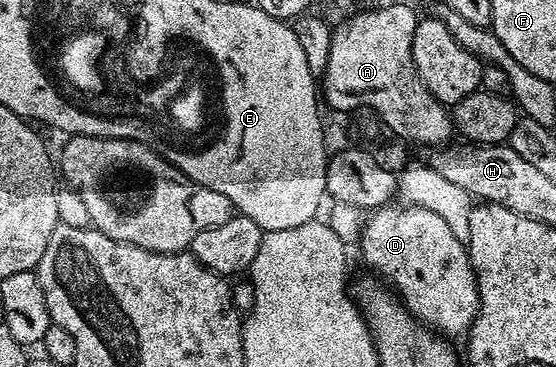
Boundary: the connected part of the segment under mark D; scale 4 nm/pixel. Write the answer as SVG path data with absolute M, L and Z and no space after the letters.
M396 205L379 207L367 215L358 243L365 264L385 278L383 281L391 287L404 309L417 322L452 340L456 340L459 334L460 337L467 335L480 307L476 273L472 271L472 261L468 259L467 245L460 242L454 232L450 232L446 220L442 220L438 212L430 212L421 206Z

